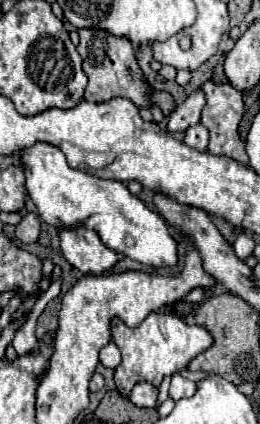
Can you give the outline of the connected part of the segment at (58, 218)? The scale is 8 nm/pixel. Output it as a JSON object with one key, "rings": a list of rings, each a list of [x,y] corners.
{"rings":[[[40,142],[20,154],[26,172],[26,190],[46,224],[58,230],[84,226],[94,230],[104,246],[132,260],[154,268],[176,266],[178,244],[170,234],[166,220],[162,214],[150,210],[138,196],[130,194],[126,184],[88,176],[86,172],[70,168],[64,152],[52,144]]]}

